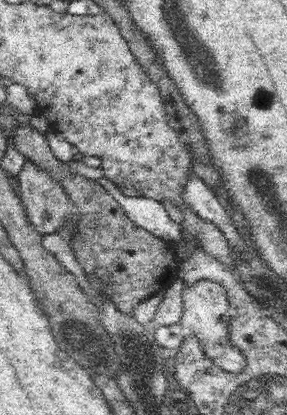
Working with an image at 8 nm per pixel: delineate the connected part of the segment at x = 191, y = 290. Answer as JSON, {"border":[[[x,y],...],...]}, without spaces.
{"border":[[[200,279],[194,284],[186,285],[183,290],[183,315],[180,324],[193,330],[193,335],[199,338],[203,352],[215,362],[215,365],[229,373],[239,373],[246,364],[245,356],[234,345],[228,344],[229,337],[229,298],[225,288],[217,281]]]}

